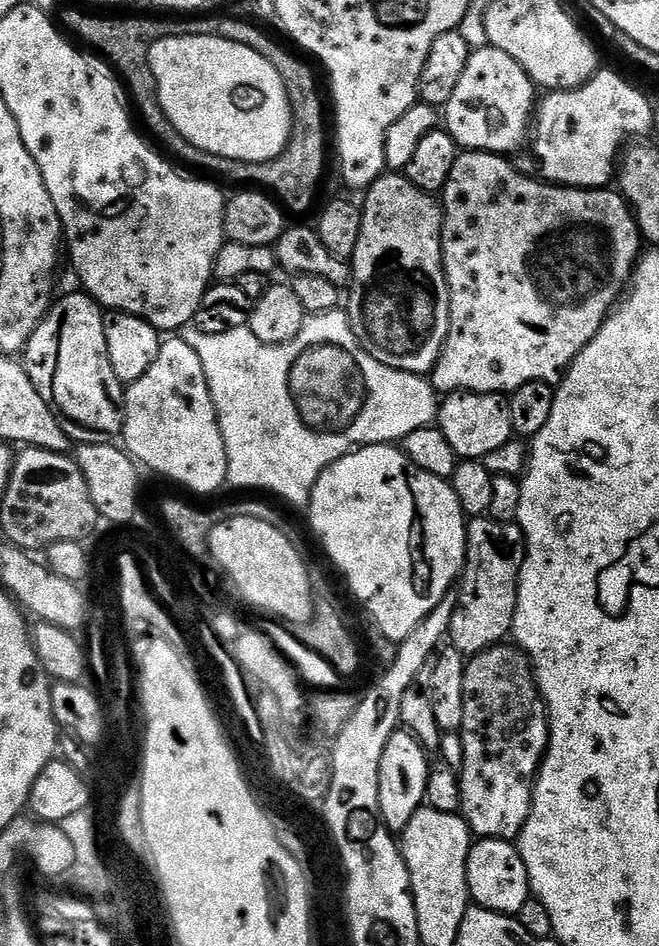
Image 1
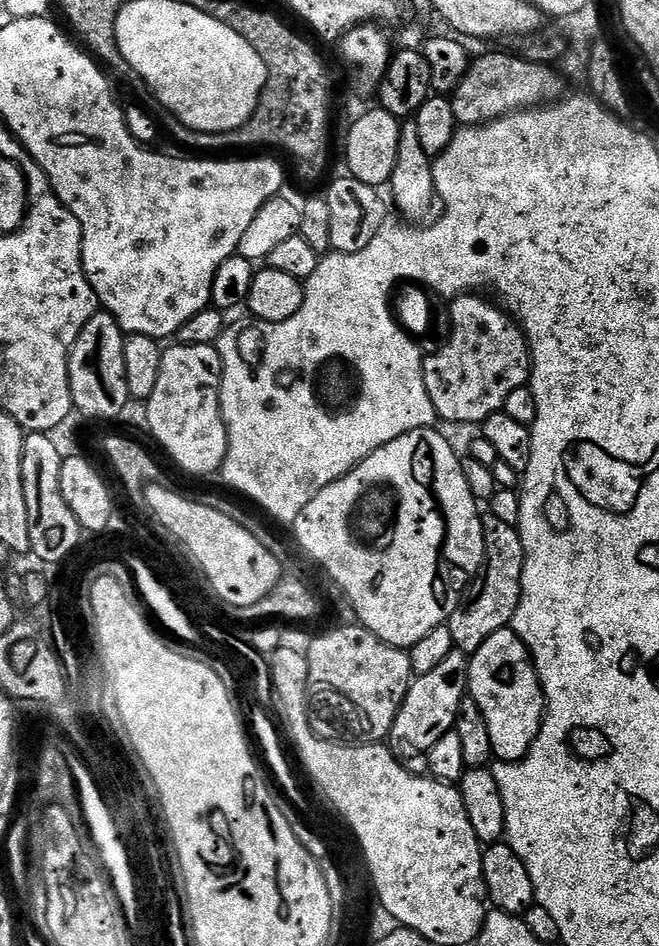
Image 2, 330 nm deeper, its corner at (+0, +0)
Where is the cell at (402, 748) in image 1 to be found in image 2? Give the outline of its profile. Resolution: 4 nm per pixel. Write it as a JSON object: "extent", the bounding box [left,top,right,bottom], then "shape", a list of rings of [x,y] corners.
{"extent":[386,650,469,773],"shape":[[[453,650],[446,654],[446,662],[430,670],[430,674],[422,674],[413,679],[398,714],[391,717],[386,744],[408,772],[427,773],[430,746],[434,746],[442,734],[455,729],[460,704],[469,691],[468,665],[469,657],[465,653]]]}

